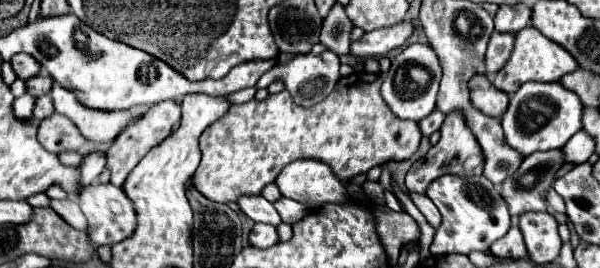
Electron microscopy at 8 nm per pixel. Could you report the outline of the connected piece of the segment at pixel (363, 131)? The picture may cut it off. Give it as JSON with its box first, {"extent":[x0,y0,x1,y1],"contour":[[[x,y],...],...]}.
{"extent":[186,70,422,202],"contour":[[[364,70],[354,72],[346,78],[340,78],[332,94],[312,108],[296,106],[286,90],[280,94],[270,94],[262,102],[250,100],[246,104],[230,106],[228,114],[208,126],[208,130],[204,130],[204,134],[200,136],[202,162],[194,174],[194,180],[190,178],[186,188],[192,188],[196,184],[196,190],[208,196],[212,202],[236,202],[240,196],[246,194],[260,194],[266,184],[276,180],[276,172],[280,172],[284,164],[292,160],[312,158],[326,162],[340,182],[348,182],[360,174],[366,174],[374,166],[382,166],[390,160],[408,160],[418,150],[422,138],[418,122],[404,122],[396,118],[392,110],[388,110],[388,106],[384,106],[384,100],[380,98],[380,82],[380,74],[370,74]]]}

